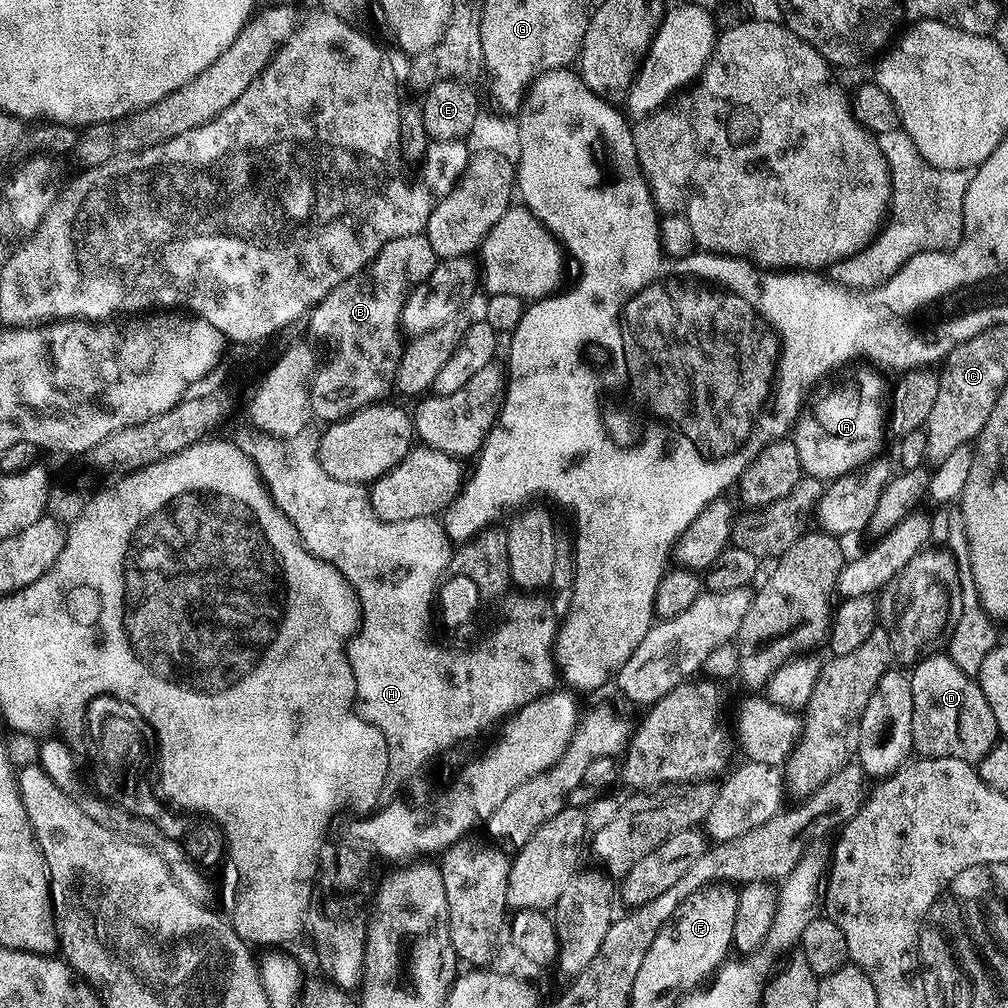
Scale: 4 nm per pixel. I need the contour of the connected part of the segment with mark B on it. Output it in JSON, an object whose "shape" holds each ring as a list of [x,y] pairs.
{"shape":[[[427,235],[394,238],[380,251],[372,263],[360,273],[342,282],[322,302],[312,309],[307,317],[308,332],[325,348],[328,353],[324,361],[315,365],[312,383],[308,385],[313,417],[318,421],[331,422],[341,420],[367,404],[379,404],[393,395],[396,383],[396,371],[402,351],[402,333],[400,315],[409,292],[418,284],[423,284],[428,275],[434,271],[438,258],[434,254],[434,246],[430,246]]]}

